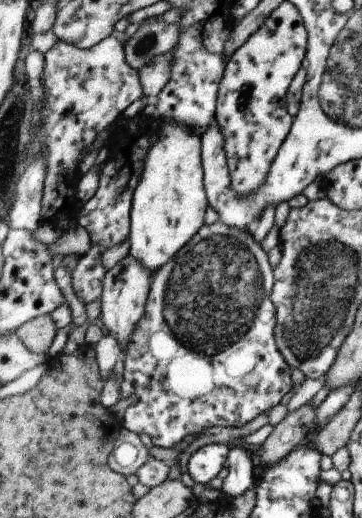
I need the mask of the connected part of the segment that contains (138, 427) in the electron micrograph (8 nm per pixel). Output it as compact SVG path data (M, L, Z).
M217 220L214 224L205 225L194 238L185 244L183 249L177 252L162 268L153 275L152 291L148 297L148 304L144 316L133 330L129 343L123 351L124 371L122 377L122 396L137 397L137 402L125 409L122 414L123 427L129 428L135 433L146 433L151 437L154 445L159 447L177 448L178 443L187 436L197 436L198 433L210 427L242 428L251 423L257 415L269 411L271 407L279 405L283 397L293 389L293 367L280 352L276 340L277 308L272 300L272 293L276 285L274 269L270 268L269 255L263 249L261 242L253 237L252 229L241 229L227 225L223 220Z

